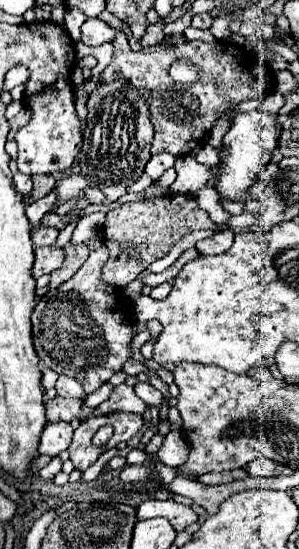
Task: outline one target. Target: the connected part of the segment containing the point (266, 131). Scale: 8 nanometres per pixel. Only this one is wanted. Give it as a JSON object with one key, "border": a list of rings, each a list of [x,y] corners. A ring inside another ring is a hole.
{"border":[[[255,108],[251,112],[243,112],[235,116],[231,130],[223,138],[223,148],[221,148],[221,176],[217,180],[217,192],[223,198],[229,200],[241,200],[245,202],[245,192],[257,182],[261,170],[267,166],[273,150],[277,148],[281,136],[279,128],[279,118],[265,112],[263,108]]]}

